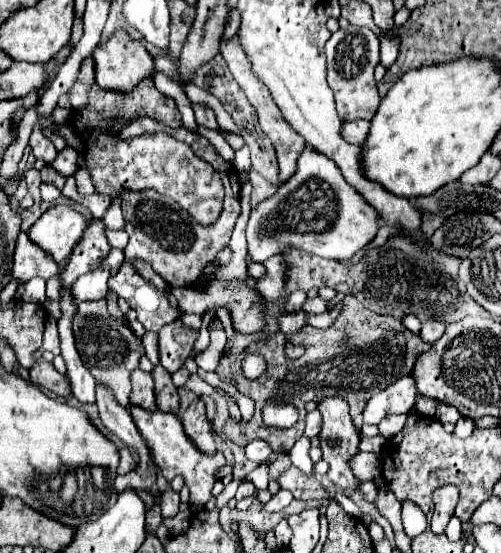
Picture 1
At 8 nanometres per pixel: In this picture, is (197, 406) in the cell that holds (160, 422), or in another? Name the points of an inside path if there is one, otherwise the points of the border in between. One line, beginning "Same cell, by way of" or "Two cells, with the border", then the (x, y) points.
Two cells, with the border (181, 418), (185, 438), (188, 438), (189, 442), (192, 442), (193, 446), (197, 447), (197, 450)

